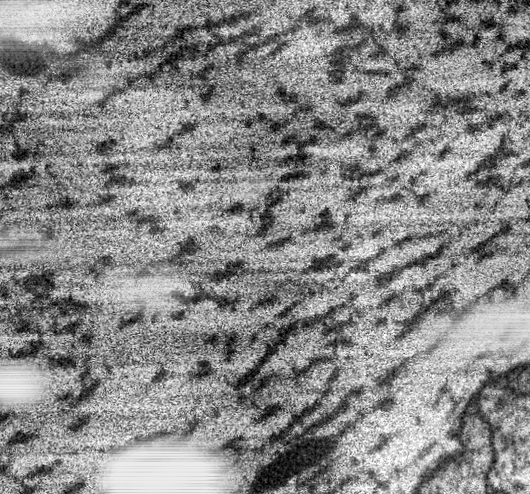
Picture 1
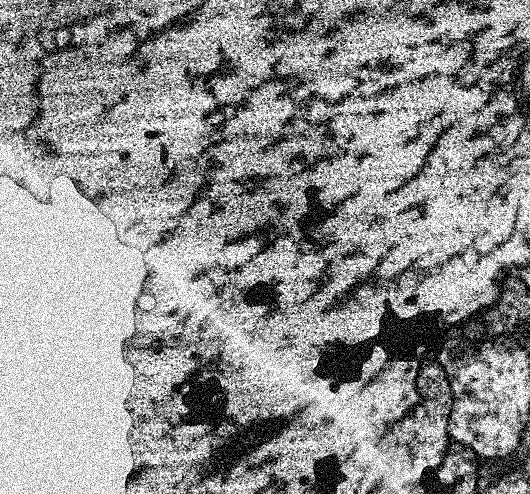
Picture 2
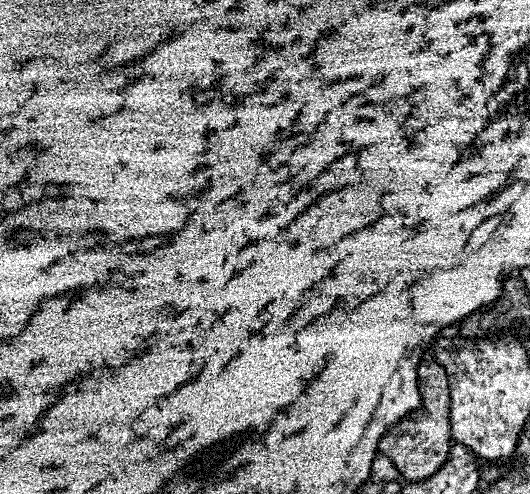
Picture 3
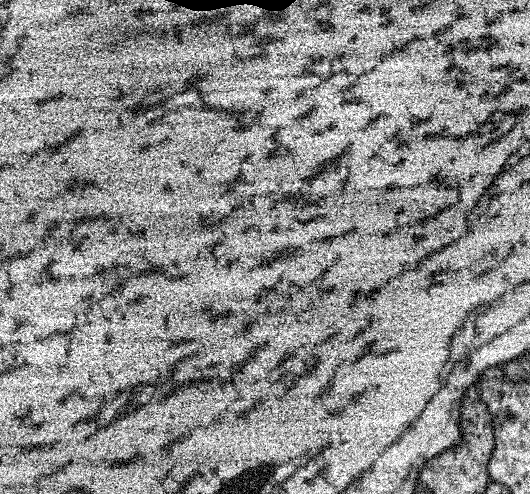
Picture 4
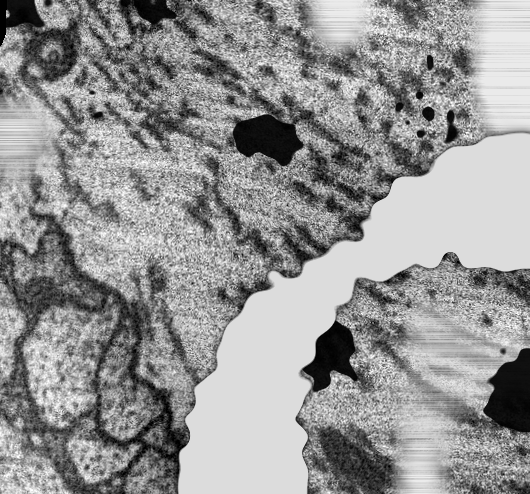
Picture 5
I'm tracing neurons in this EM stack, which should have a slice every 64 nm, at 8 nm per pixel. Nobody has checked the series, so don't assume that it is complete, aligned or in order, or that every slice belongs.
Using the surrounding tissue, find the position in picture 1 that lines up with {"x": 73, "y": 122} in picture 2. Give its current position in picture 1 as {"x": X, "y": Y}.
{"x": 125, "y": 155}

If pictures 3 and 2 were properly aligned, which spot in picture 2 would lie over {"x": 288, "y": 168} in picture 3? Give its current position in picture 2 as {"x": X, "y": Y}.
{"x": 286, "y": 166}

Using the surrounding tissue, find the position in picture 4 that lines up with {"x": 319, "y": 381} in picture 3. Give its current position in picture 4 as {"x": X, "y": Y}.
{"x": 365, "y": 412}

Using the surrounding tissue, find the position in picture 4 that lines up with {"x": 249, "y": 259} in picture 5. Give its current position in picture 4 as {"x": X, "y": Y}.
{"x": 354, "y": 323}

